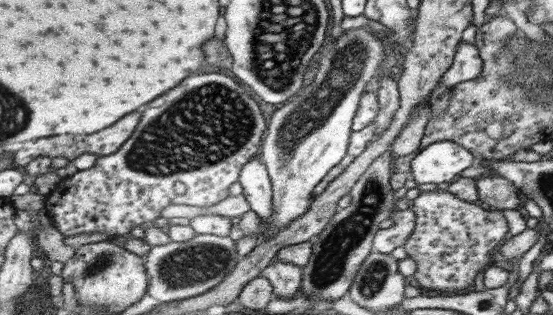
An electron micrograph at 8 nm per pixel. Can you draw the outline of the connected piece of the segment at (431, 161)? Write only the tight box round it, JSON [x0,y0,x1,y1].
[410,141,475,184]

